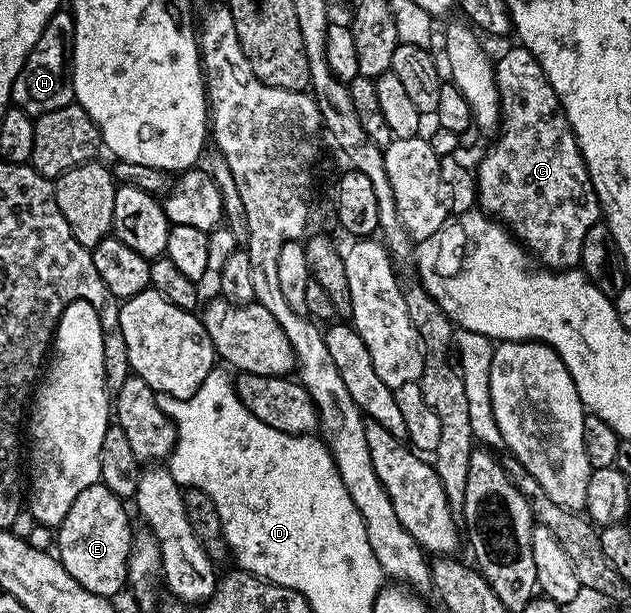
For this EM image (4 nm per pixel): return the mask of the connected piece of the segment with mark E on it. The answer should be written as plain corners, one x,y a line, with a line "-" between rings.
99,481
88,485
76,501
72,501
72,509
68,509
68,517
56,528
56,557
88,589
97,595
114,597
118,590
127,586
126,570
130,556
130,536
132,522
126,516
123,500
119,499

